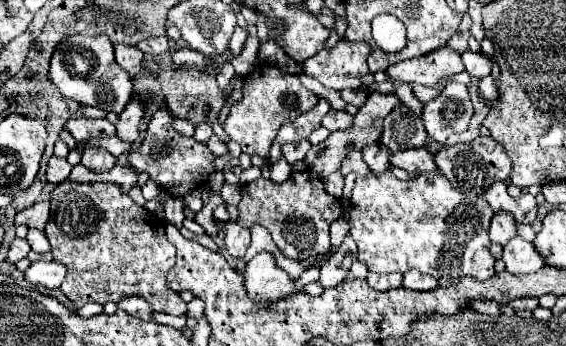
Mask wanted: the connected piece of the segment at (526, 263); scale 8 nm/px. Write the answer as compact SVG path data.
M516 236L504 246L502 260L506 264L508 272L514 274L528 274L528 272L538 272L540 268L546 266L544 258L538 254L536 246L532 242L526 242L524 238Z

